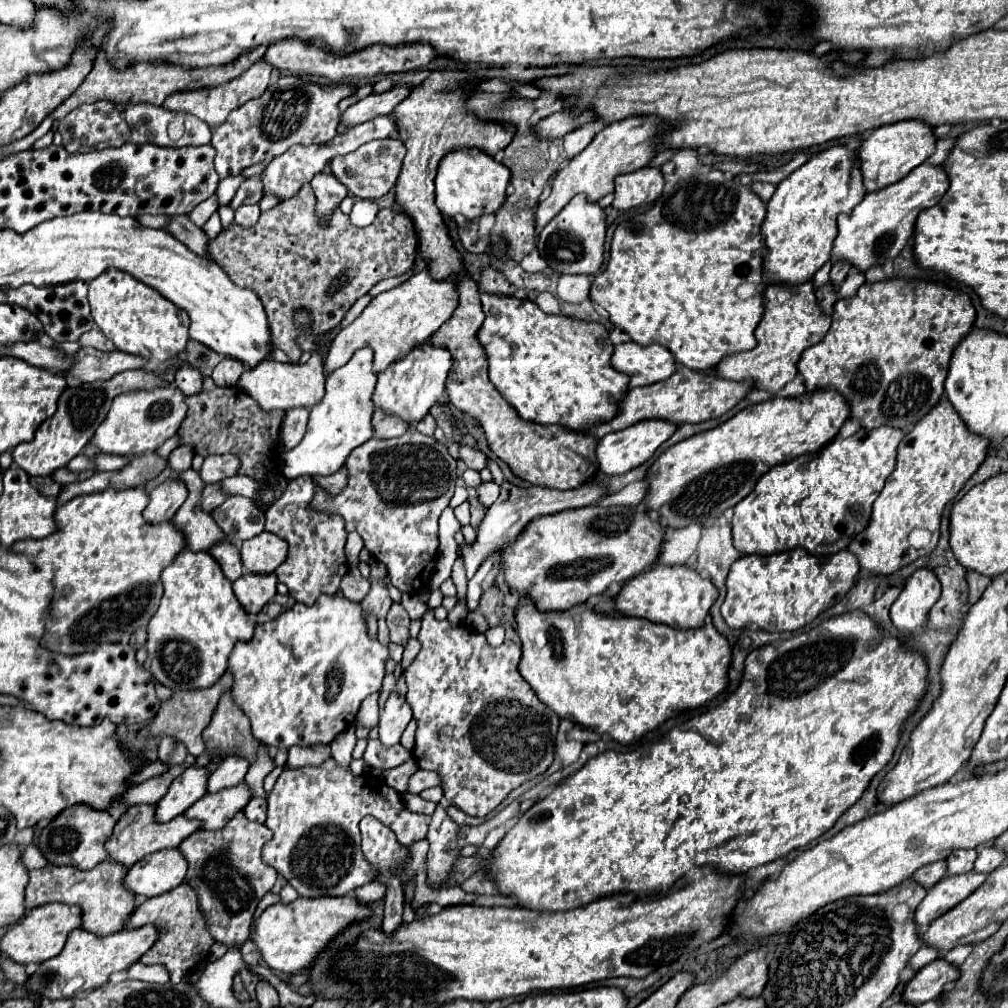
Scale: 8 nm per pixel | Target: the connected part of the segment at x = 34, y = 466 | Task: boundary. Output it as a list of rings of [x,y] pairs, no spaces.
[[[134,369],[134,371],[124,371],[114,375],[112,379],[106,381],[94,381],[94,383],[82,383],[78,387],[68,387],[60,399],[58,399],[58,411],[48,417],[36,431],[34,439],[30,443],[20,443],[14,451],[14,463],[24,469],[28,475],[50,475],[52,471],[64,467],[72,457],[76,457],[84,445],[90,441],[94,435],[96,427],[106,419],[110,405],[118,393],[130,393],[134,391],[152,391],[158,387],[168,387],[170,383],[160,375],[156,369]]]

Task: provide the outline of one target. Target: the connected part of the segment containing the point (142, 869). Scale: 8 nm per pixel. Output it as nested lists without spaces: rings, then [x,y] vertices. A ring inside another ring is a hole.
[[[176,849],[152,853],[128,869],[124,887],[140,899],[162,895],[184,881],[186,865],[186,859]]]

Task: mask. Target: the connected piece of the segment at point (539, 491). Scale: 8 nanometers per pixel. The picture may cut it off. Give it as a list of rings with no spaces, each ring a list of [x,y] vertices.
[[[504,481],[500,487],[500,497],[488,507],[484,519],[480,521],[480,525],[476,529],[476,541],[460,545],[460,559],[464,563],[467,578],[472,578],[472,575],[478,571],[478,567],[492,553],[496,553],[498,549],[502,549],[502,545],[506,545],[510,539],[514,539],[532,519],[542,517],[542,515],[552,515],[558,511],[566,511],[566,509],[586,507],[600,497],[604,497],[604,495],[600,495],[600,491],[592,491],[592,487],[588,487],[588,483],[584,483],[576,489],[570,489],[570,491],[558,491],[558,489],[548,489],[548,487],[540,487],[540,485],[522,489],[522,487],[512,485],[510,481]]]

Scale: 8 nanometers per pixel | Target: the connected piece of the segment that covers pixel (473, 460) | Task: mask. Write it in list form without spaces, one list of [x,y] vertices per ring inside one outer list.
[[[462,445],[462,447],[458,449],[458,455],[460,455],[460,461],[462,461],[466,467],[470,467],[470,469],[480,471],[480,469],[486,467],[486,455],[484,455],[482,451],[478,451],[478,449],[464,447],[464,445]]]

